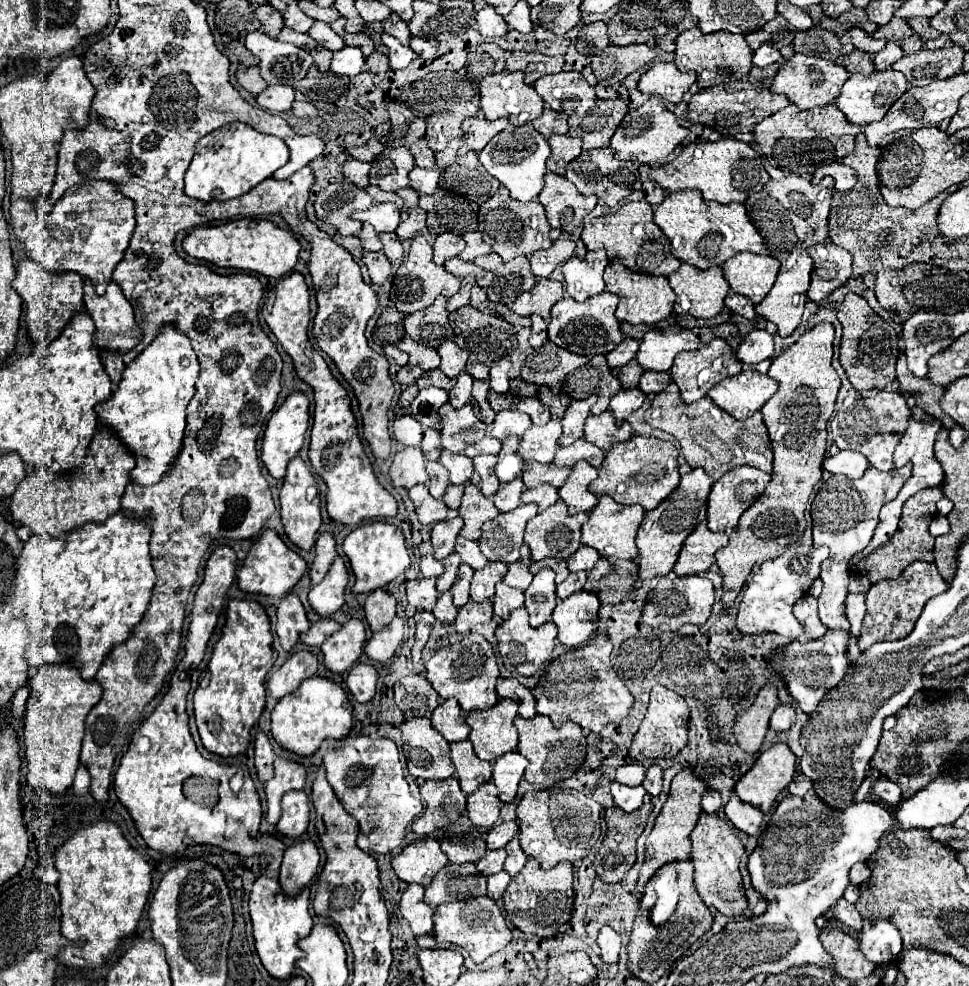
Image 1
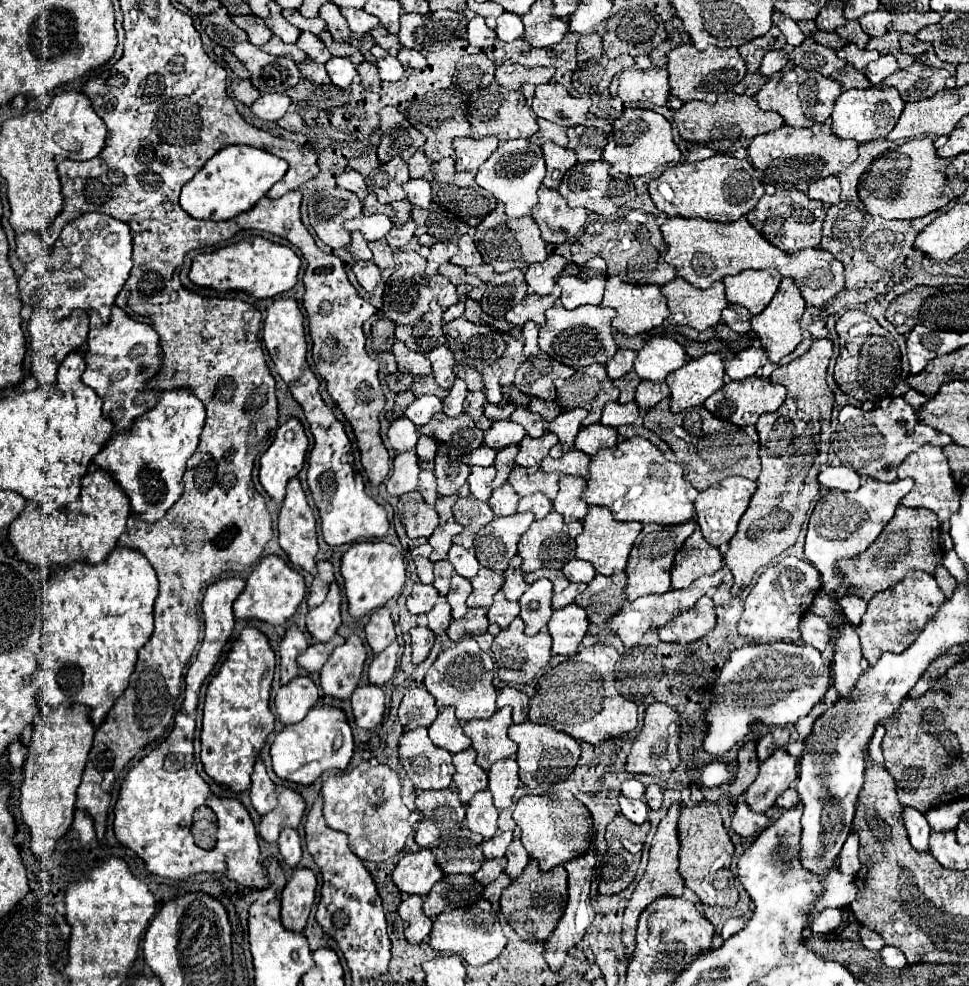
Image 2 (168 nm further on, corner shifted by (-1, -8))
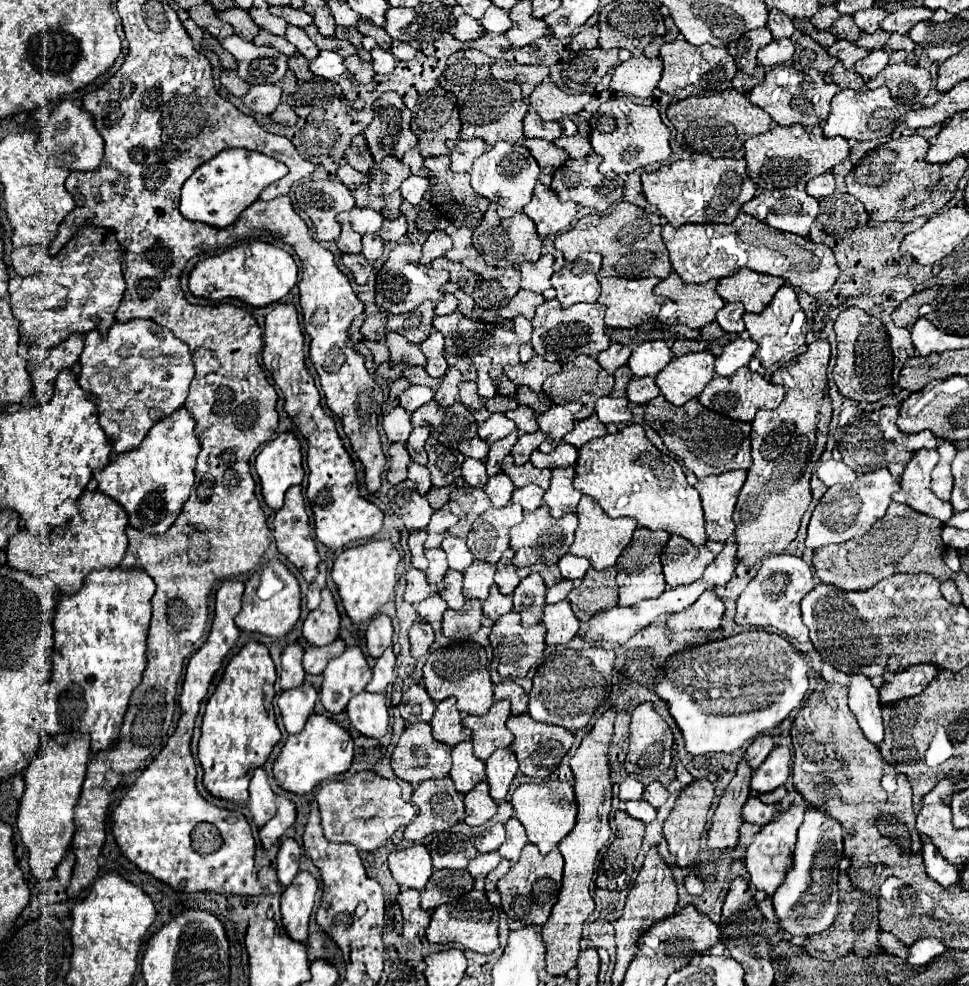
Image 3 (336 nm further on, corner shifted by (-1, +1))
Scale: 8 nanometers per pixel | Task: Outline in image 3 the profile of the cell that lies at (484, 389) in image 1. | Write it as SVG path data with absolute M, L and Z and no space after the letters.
M461 382L459 384L459 396L461 396L461 404L467 406L469 410L477 410L483 406L483 400L477 394L475 382Z

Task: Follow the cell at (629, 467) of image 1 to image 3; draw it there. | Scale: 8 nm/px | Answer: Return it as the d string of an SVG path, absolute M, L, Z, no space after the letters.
M627 424L617 434L581 446L575 472L573 488L595 498L611 518L631 516L639 526L667 530L685 536L693 544L707 542L699 492L687 482L681 464L649 442L641 424Z

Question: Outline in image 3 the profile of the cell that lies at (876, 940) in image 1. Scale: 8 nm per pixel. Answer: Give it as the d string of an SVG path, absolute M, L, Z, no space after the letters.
M927 938L927 940L919 940L913 946L907 948L907 958L905 958L905 966L907 968L915 968L915 966L923 966L927 962L931 962L935 956L939 956L945 950L945 946L939 940Z

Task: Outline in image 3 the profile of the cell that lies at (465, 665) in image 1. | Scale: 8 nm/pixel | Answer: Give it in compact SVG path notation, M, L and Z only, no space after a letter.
M453 642L445 648L433 650L423 666L423 682L429 696L435 702L441 702L449 696L457 698L457 710L461 714L487 714L493 706L493 682L487 670L485 648L477 642Z

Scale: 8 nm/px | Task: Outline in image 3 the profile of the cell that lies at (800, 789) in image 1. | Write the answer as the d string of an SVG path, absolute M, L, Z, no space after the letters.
M779 786L777 790L767 792L767 794L761 794L759 798L761 798L763 802L767 802L767 804L779 804L785 796L787 796L787 788L785 788L785 786Z

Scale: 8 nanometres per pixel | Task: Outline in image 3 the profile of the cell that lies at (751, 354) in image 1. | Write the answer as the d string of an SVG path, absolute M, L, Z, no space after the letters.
M733 340L723 348L723 354L715 362L715 372L721 376L731 376L739 368L747 366L757 352L757 344L753 340Z

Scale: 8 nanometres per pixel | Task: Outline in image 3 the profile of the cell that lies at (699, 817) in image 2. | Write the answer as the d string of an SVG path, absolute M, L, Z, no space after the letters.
M699 778L695 782L691 782L689 786L685 786L669 814L669 818L663 824L663 834L665 840L669 844L669 852L675 858L675 864L679 868L693 868L693 864L699 864L699 852L701 852L701 834L705 830L707 824L707 812L711 808L711 802L715 798L715 788L709 780Z

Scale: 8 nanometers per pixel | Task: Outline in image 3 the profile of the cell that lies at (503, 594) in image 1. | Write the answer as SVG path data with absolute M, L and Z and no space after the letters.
M491 586L491 592L487 596L487 600L483 602L483 614L491 620L497 620L499 616L507 614L513 610L513 600L511 596L505 596L499 592L497 586Z

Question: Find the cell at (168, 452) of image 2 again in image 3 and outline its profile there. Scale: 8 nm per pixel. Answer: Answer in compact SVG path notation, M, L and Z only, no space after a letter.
M181 406L173 414L157 420L137 448L111 454L109 464L93 472L93 478L97 480L97 490L111 496L127 510L131 526L145 534L161 534L173 524L189 498L199 452L201 442L195 434L195 418L189 408Z

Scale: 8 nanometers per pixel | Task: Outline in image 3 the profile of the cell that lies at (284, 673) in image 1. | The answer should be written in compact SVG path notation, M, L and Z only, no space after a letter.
M303 682L297 688L283 690L279 694L277 704L279 704L281 716L283 716L285 730L289 734L301 732L301 728L307 722L307 718L313 714L315 700L317 700L317 690L311 684L307 684L307 682Z

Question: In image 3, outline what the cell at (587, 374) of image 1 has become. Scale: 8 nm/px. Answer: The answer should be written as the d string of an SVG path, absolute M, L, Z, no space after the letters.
M577 356L563 366L559 374L553 374L543 384L543 392L555 402L581 402L583 408L577 412L575 420L589 418L595 410L595 400L601 396L609 396L613 388L613 376L605 374L601 364L591 356Z

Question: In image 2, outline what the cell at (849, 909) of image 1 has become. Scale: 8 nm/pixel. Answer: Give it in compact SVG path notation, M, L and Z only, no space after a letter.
M861 927L859 935L861 935L863 945L865 945L867 949L871 949L871 951L881 951L881 949L885 947L885 941L881 939L881 935L877 935L875 931L871 931L871 929L867 929L867 927Z

